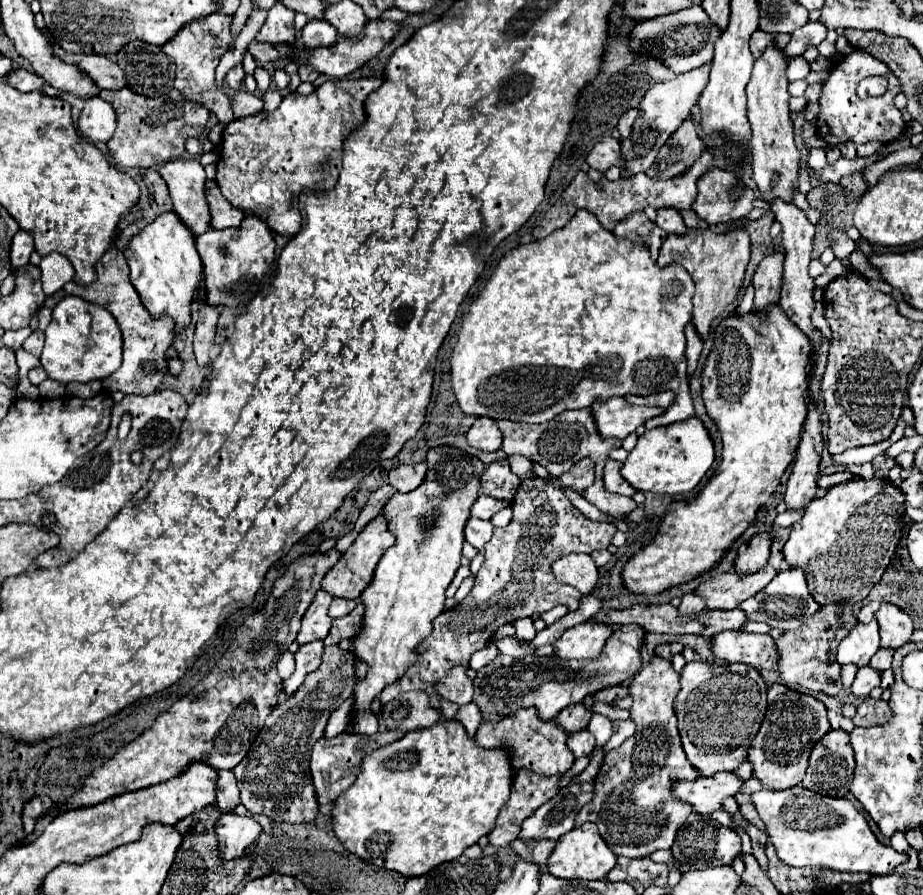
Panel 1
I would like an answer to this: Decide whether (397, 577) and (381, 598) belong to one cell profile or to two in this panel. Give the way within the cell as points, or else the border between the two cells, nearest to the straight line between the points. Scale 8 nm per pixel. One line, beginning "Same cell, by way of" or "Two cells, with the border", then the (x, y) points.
Same cell, by way of (386, 602)

